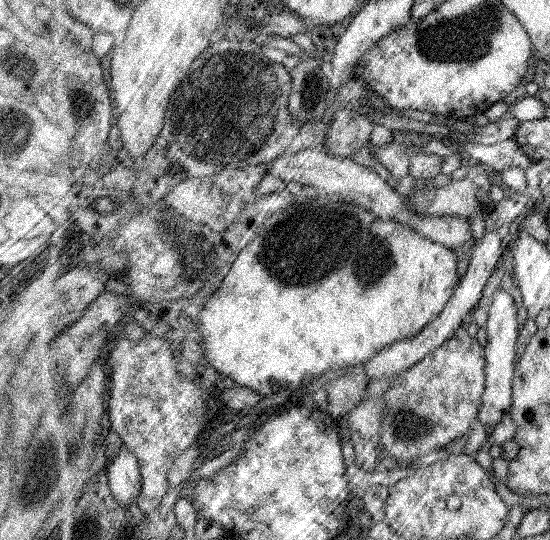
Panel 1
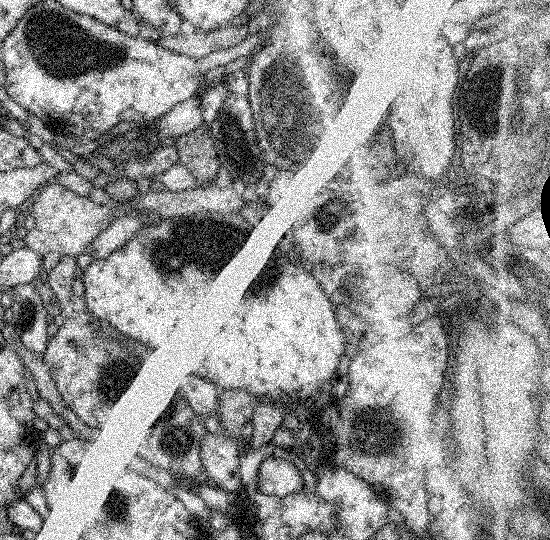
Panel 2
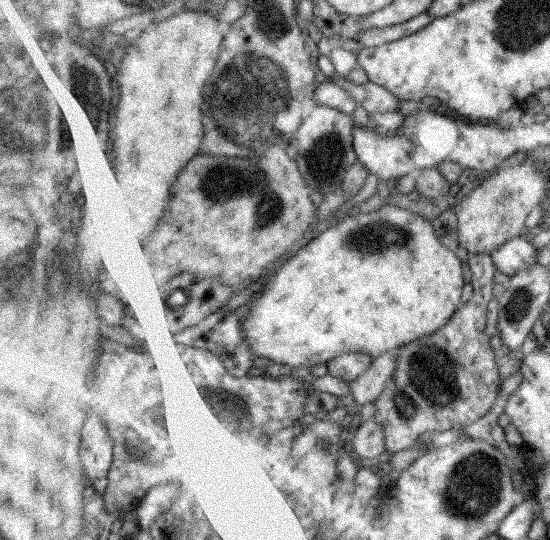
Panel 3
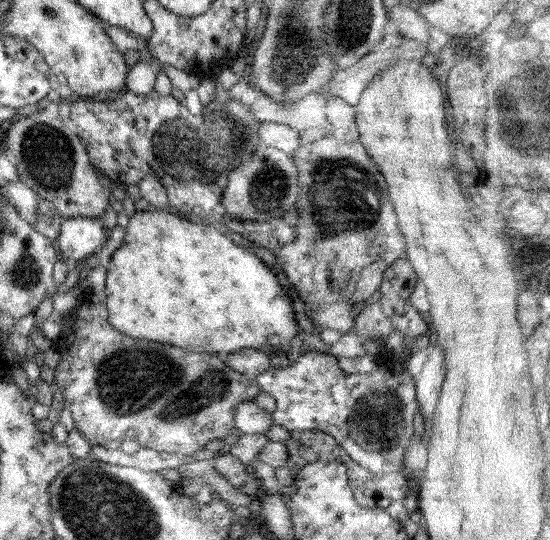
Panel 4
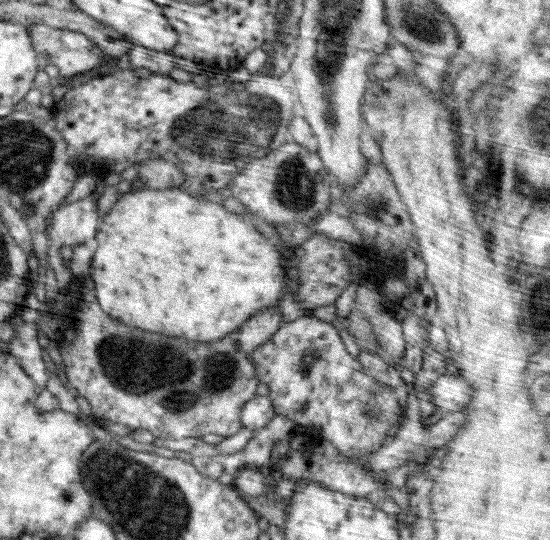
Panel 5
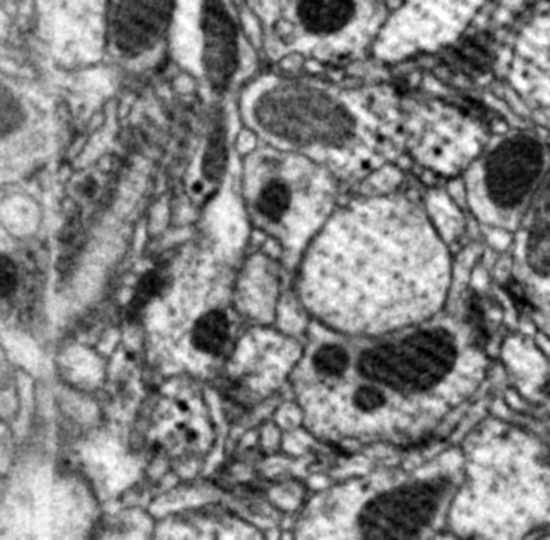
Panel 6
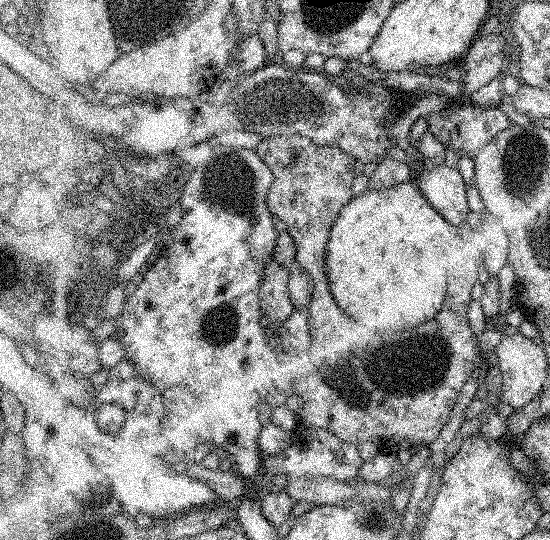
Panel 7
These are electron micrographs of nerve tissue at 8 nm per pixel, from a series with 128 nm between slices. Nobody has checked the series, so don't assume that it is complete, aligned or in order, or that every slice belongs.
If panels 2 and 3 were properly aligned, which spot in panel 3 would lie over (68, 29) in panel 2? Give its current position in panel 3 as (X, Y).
(514, 4)

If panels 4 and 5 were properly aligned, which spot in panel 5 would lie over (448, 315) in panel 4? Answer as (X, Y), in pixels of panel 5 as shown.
(461, 364)

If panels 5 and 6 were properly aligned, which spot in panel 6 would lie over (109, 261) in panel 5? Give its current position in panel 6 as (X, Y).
(426, 269)

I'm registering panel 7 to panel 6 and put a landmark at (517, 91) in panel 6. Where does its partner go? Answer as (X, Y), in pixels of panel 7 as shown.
(525, 86)

